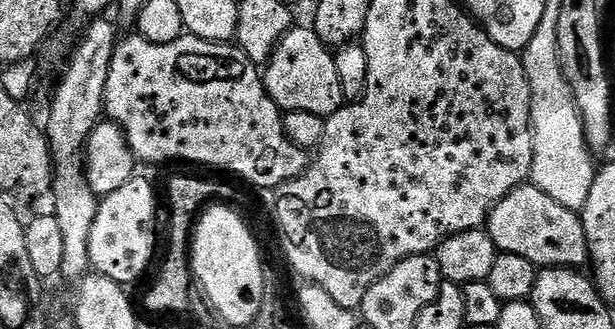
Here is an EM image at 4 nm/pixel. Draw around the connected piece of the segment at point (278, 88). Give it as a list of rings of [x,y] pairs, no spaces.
[[[294,27],[281,36],[263,76],[265,90],[269,92],[277,108],[285,113],[311,111],[326,118],[340,109],[346,100],[339,83],[339,71],[335,71],[335,59],[330,46],[323,44],[311,27]]]

